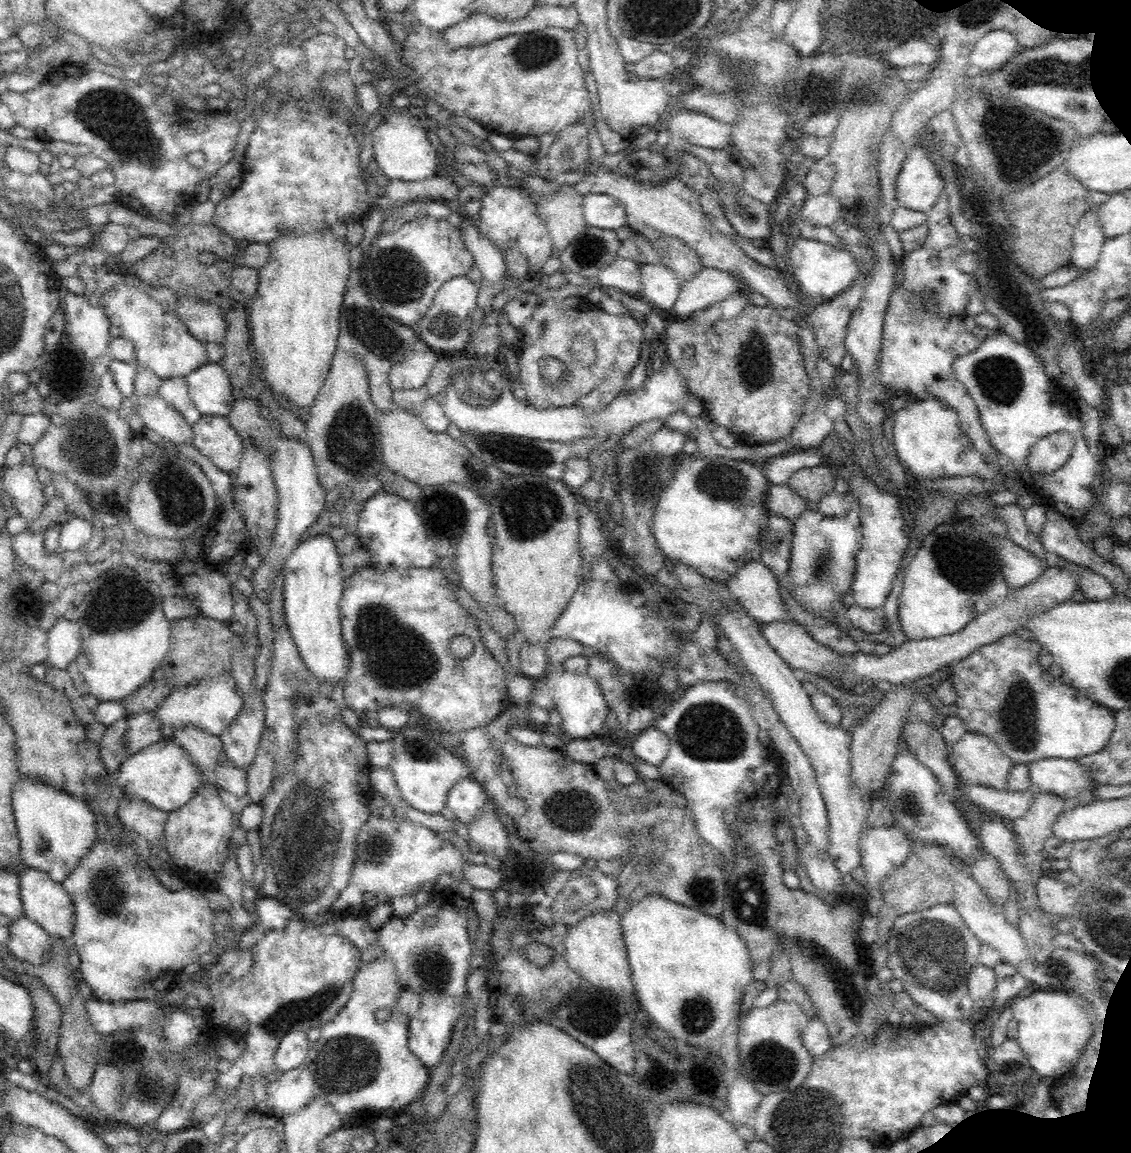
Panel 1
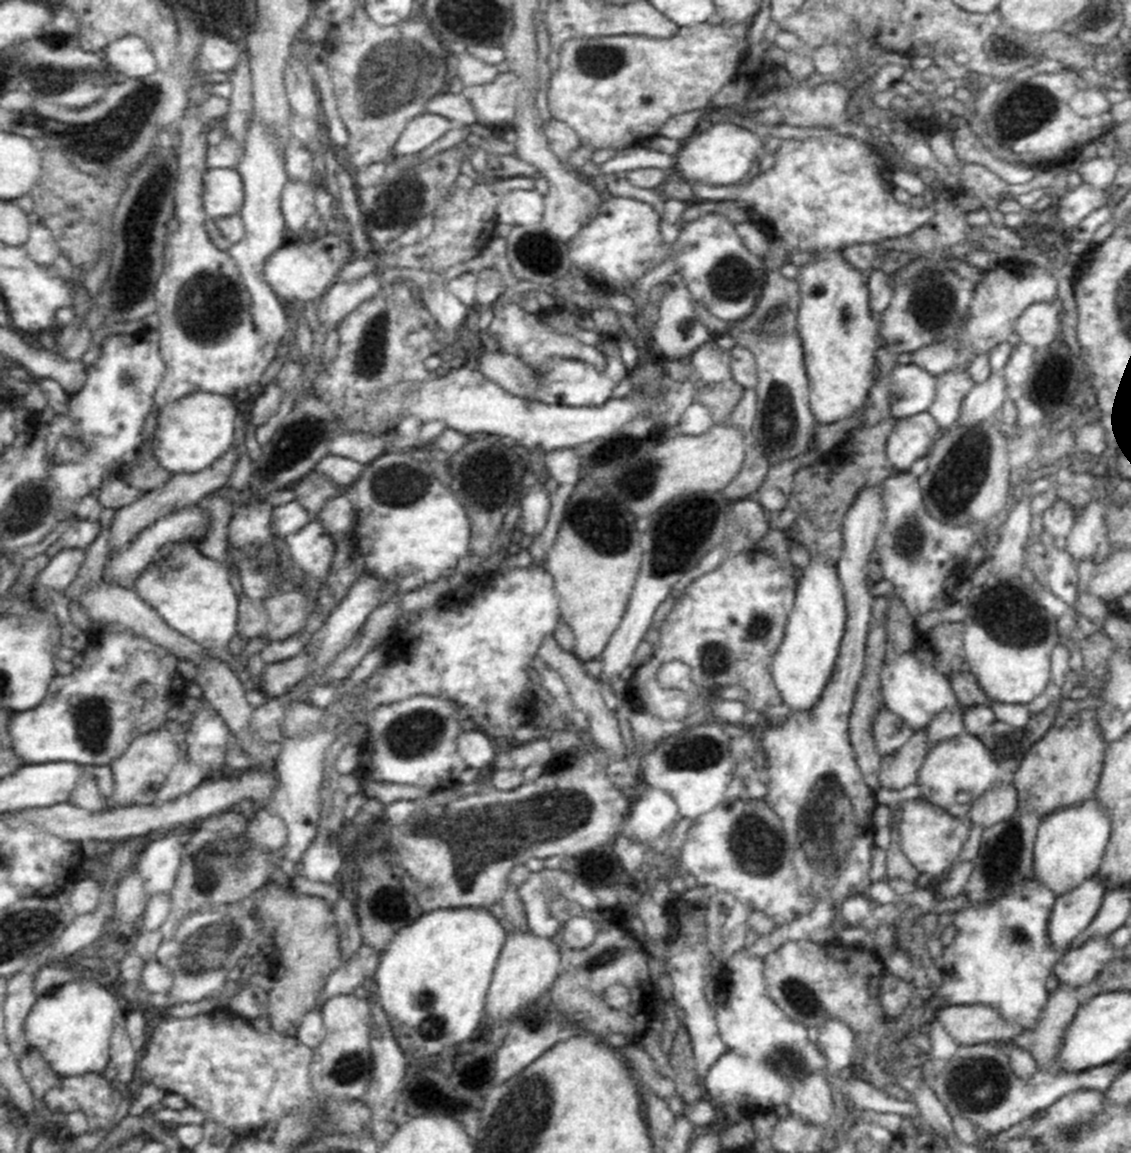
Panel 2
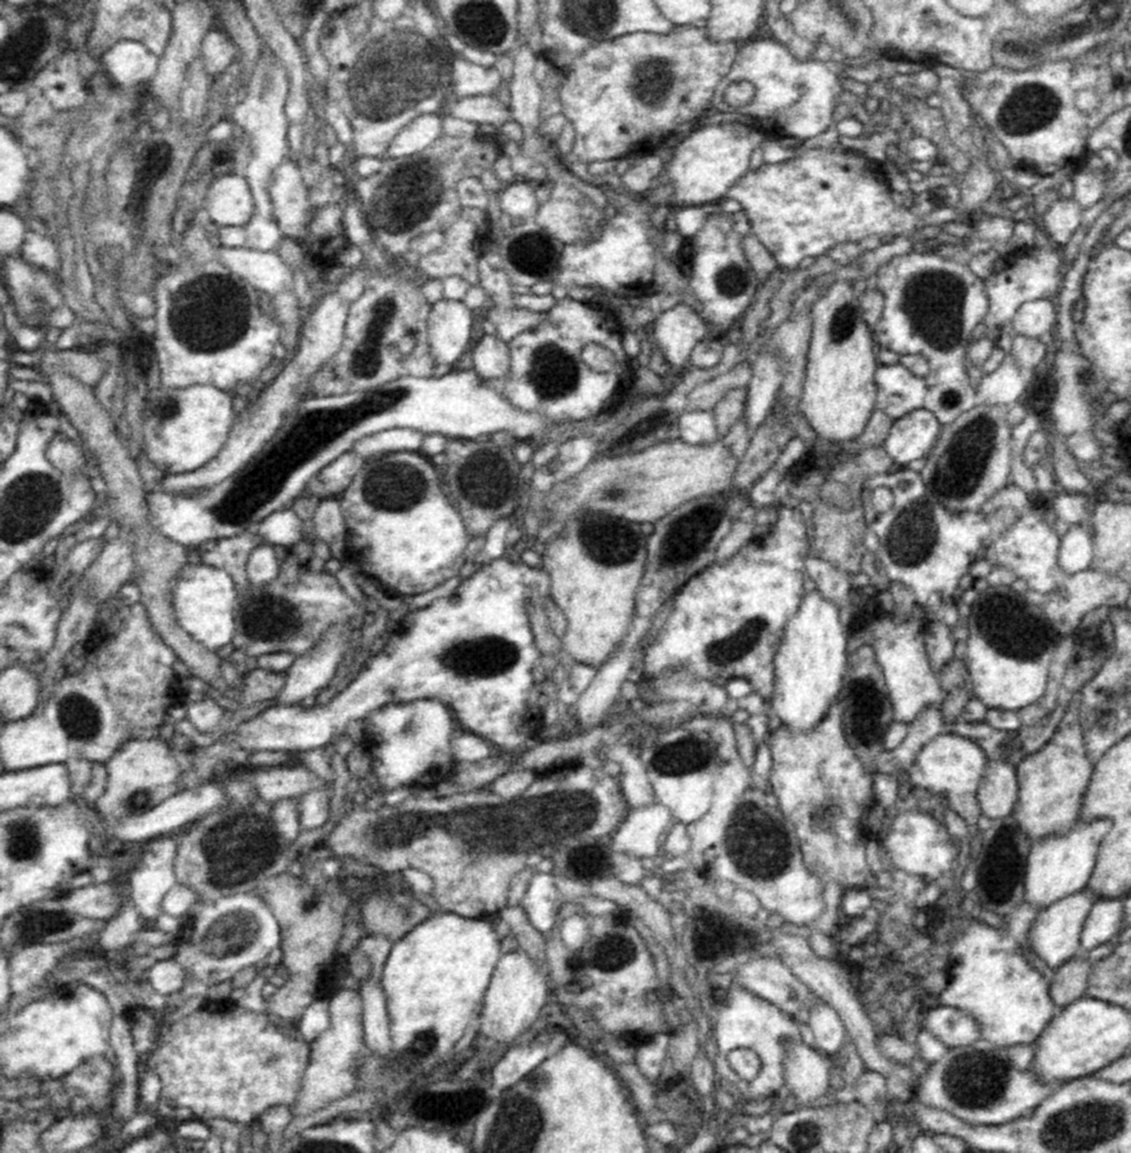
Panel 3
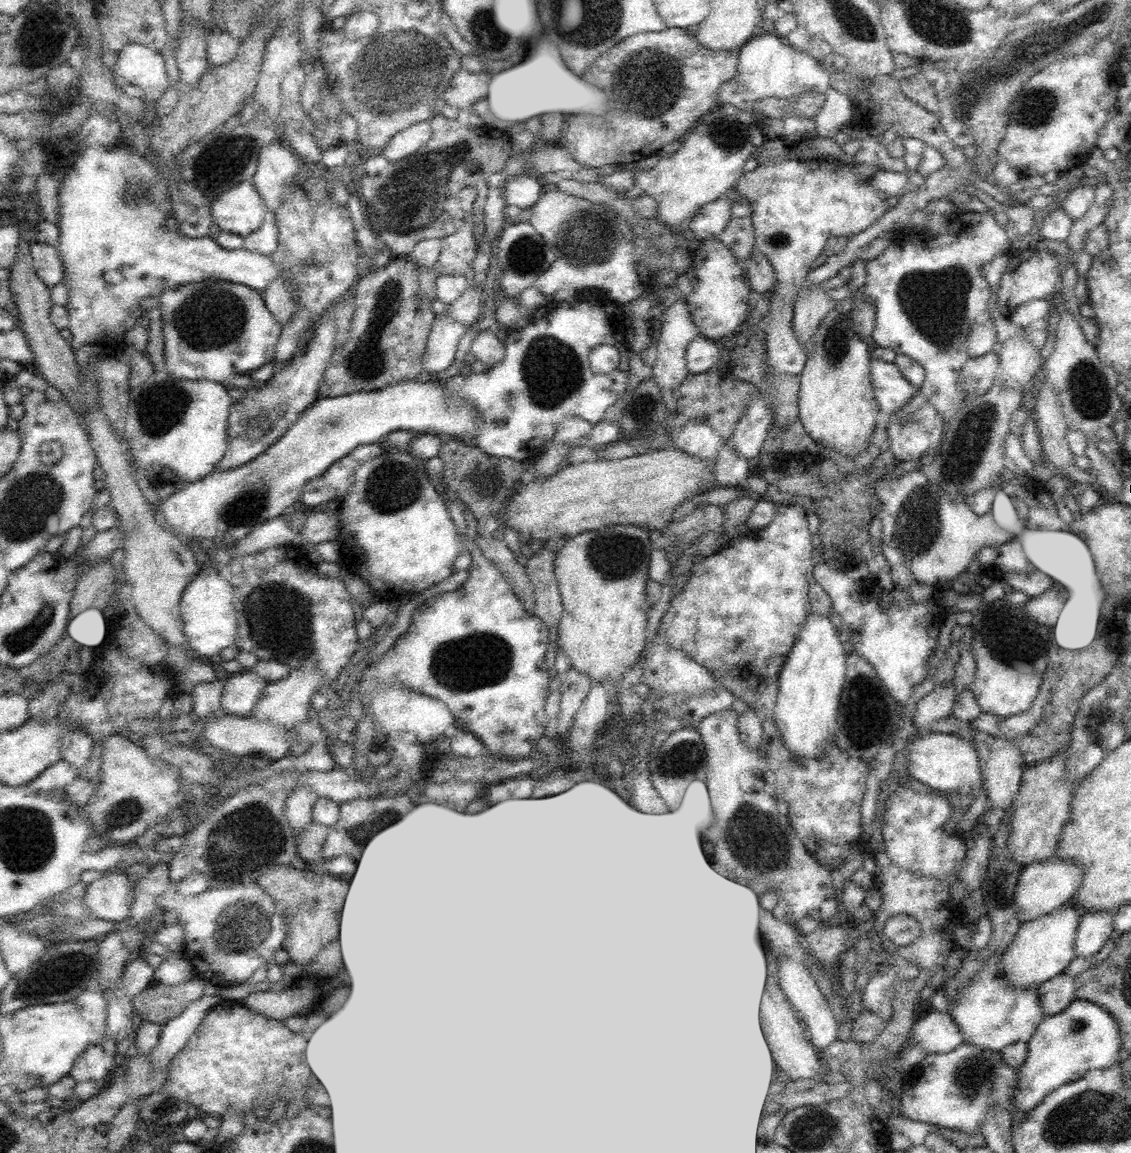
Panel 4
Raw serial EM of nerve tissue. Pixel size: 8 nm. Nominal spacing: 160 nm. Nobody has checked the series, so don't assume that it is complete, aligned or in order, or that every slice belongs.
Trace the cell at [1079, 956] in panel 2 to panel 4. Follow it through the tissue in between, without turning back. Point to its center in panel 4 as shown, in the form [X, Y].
[1056, 995]

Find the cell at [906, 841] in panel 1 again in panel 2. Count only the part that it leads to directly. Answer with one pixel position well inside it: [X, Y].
[267, 831]

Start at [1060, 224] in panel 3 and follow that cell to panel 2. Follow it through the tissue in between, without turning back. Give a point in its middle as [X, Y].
[1073, 209]

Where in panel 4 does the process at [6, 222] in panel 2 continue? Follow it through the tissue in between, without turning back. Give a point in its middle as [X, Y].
[1, 244]

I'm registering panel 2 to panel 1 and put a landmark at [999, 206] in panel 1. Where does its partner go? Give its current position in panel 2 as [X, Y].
[131, 206]

